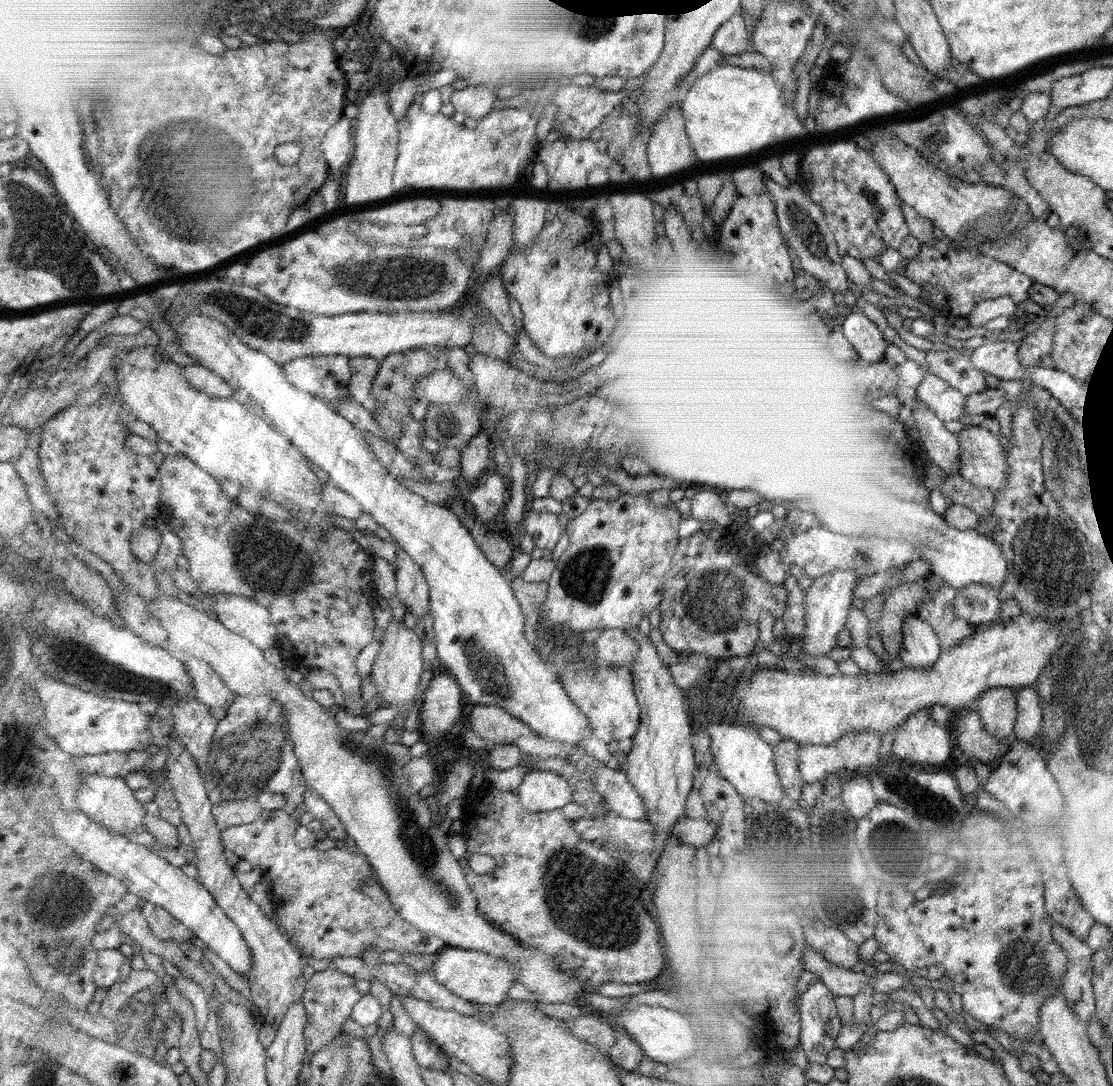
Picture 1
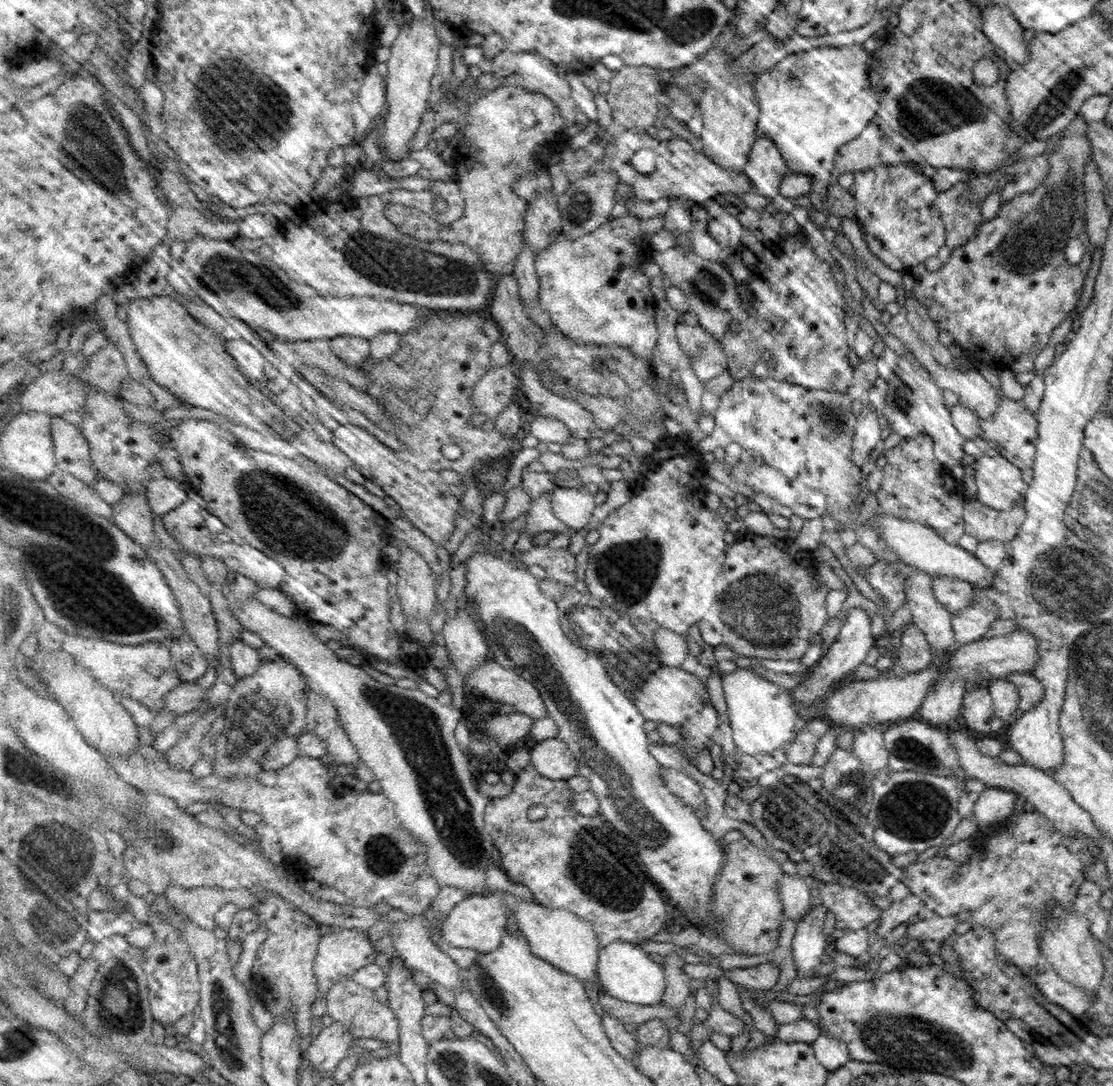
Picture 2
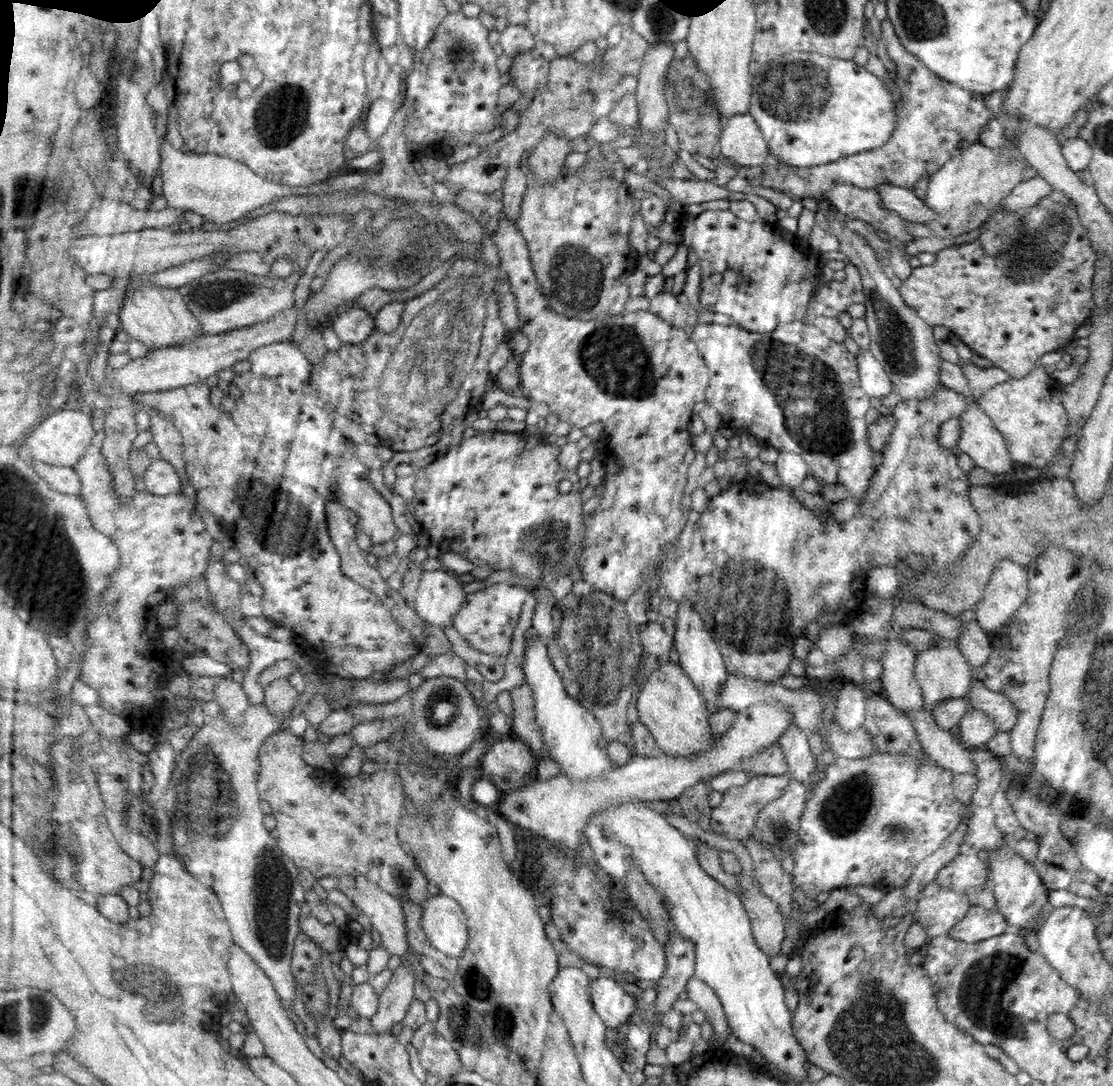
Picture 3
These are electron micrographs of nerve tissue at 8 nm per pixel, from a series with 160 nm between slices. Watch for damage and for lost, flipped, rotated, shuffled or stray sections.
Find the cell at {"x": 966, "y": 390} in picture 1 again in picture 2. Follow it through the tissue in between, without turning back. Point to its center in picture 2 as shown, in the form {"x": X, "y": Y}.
{"x": 973, "y": 392}

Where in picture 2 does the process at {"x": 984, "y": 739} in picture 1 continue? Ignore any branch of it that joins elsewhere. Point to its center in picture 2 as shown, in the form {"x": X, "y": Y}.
{"x": 978, "y": 711}

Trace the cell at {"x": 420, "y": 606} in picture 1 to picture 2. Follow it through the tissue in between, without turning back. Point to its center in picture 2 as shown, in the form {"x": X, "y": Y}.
{"x": 425, "y": 391}

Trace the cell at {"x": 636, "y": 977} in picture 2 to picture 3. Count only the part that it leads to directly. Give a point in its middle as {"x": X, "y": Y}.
{"x": 615, "y": 1005}

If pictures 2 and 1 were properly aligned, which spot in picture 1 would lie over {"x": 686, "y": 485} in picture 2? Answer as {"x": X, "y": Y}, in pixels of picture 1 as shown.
{"x": 646, "y": 478}

